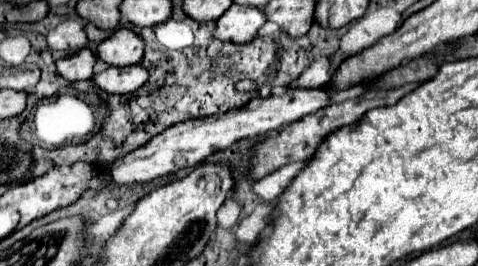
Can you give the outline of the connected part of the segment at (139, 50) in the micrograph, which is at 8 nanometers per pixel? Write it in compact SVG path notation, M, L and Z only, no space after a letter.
M118 29L112 37L98 45L96 57L110 67L126 67L140 63L144 53L142 39L132 29Z

